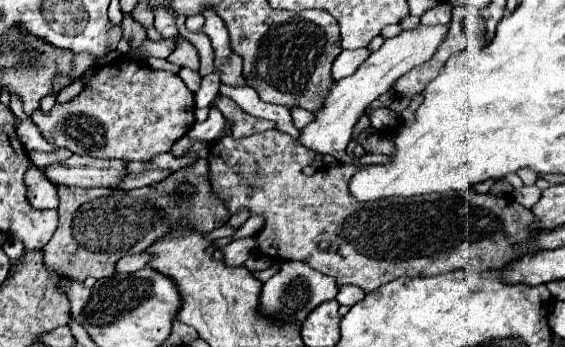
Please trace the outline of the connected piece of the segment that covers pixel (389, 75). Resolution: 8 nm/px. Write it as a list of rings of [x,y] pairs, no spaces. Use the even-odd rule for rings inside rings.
[[[417,24],[413,30],[403,30],[399,36],[387,40],[377,52],[373,52],[367,58],[367,62],[353,76],[335,82],[335,86],[331,88],[331,94],[327,96],[327,102],[325,102],[323,110],[319,110],[319,114],[315,114],[315,122],[311,122],[309,126],[305,126],[301,130],[299,142],[305,144],[307,148],[319,152],[319,154],[331,154],[339,162],[351,164],[388,163],[390,157],[383,154],[373,154],[372,157],[371,155],[364,155],[364,161],[353,161],[353,158],[345,153],[347,144],[353,140],[353,128],[355,128],[359,116],[365,112],[365,108],[375,98],[379,98],[381,94],[389,92],[391,86],[403,74],[407,74],[409,70],[425,64],[425,62],[429,62],[433,58],[433,54],[437,52],[437,48],[443,44],[447,32],[449,32],[449,26],[425,26],[425,24]]]

